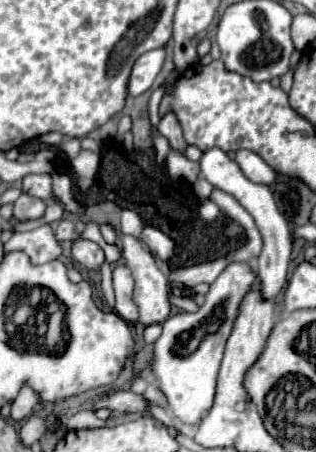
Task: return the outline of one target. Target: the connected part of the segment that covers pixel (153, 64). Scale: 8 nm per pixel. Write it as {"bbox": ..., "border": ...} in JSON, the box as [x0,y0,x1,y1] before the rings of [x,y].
{"bbox":[127,48,165,96],"border":[[[163,48],[149,50],[137,58],[137,62],[131,70],[131,76],[129,76],[129,86],[127,86],[129,96],[139,96],[153,86],[157,74],[161,72],[163,60],[165,60]]]}

